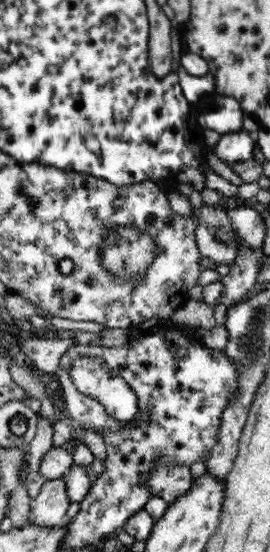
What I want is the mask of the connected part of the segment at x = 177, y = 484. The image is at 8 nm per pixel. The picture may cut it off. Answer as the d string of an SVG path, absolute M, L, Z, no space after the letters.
M161 465L152 470L148 480L151 496L164 499L173 505L177 499L186 495L193 486L194 478L186 465Z

